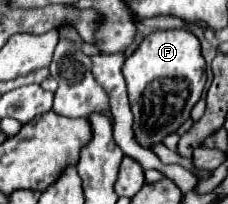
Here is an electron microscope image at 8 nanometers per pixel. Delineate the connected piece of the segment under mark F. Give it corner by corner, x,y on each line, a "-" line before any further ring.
159,29
147,35
135,53
127,57
123,75
127,81
131,111
135,115
133,131
143,147
161,143
165,135
177,131
187,119
205,87
205,59
199,39
187,29

